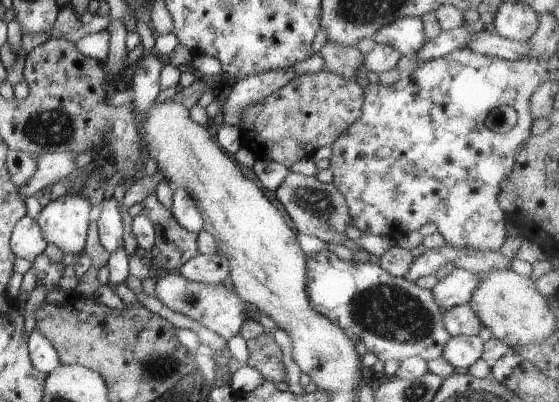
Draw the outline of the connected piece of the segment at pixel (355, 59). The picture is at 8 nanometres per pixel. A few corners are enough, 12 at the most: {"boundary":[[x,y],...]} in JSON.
{"boundary":[[329,39],[317,55],[325,69],[356,79],[364,55]]}

